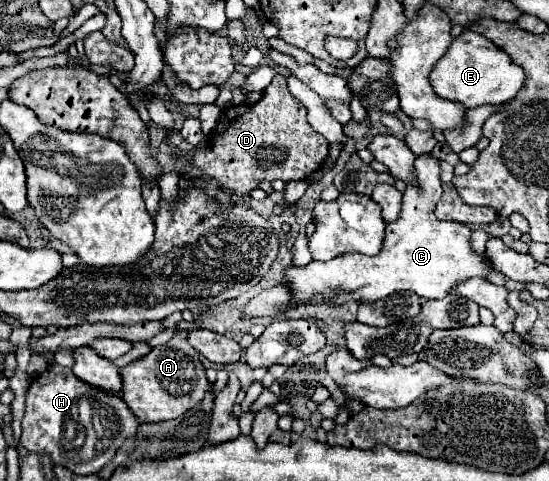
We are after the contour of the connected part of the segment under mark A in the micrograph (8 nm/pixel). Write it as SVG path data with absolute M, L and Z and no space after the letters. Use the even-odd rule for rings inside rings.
M187 333L183 337L175 335L167 345L151 349L145 357L125 365L121 369L123 379L123 401L133 411L139 423L157 423L181 417L185 411L193 409L205 397L209 381L205 377L205 367L199 359L199 353L189 345ZM189 395L197 395L193 401Z

